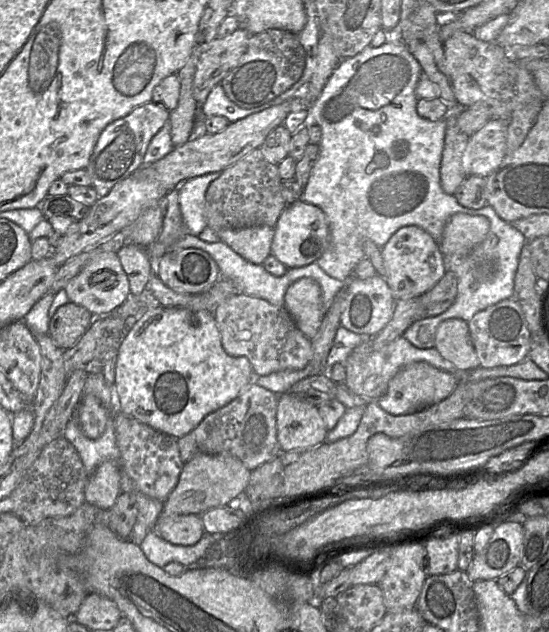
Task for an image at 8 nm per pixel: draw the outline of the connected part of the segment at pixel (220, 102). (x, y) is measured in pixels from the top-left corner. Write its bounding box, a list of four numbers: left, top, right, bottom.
[200,83,268,123]

